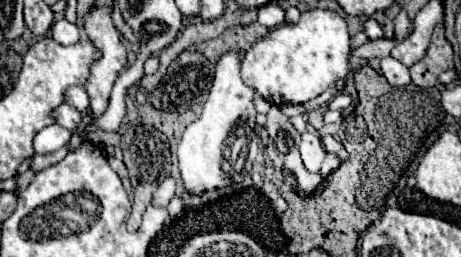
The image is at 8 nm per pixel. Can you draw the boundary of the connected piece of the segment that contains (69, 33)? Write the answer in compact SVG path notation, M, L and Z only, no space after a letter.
M62 18L62 20L56 20L52 24L50 38L54 38L54 42L58 42L60 46L70 46L70 44L76 44L80 40L80 28Z

